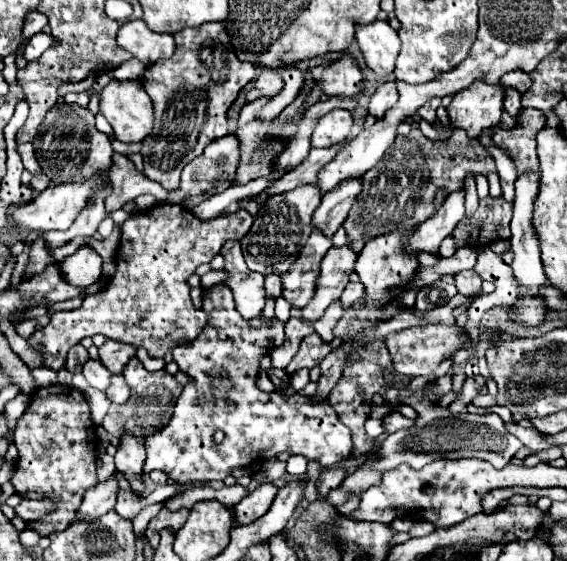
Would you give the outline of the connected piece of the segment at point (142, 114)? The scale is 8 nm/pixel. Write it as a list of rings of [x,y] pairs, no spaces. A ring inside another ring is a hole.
[[[111,79],[99,93],[99,113],[105,115],[109,125],[113,127],[113,137],[123,143],[139,143],[149,135],[149,127],[153,125],[153,103],[141,83],[137,81],[117,81]]]

